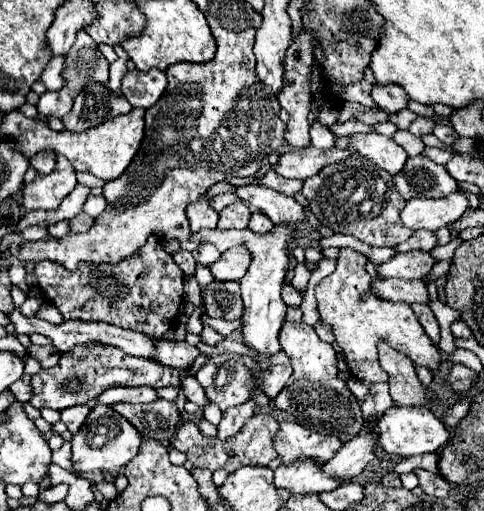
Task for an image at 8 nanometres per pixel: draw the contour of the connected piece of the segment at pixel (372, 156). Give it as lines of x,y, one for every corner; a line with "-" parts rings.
355,134
349,144
357,154
371,160
375,166
387,170
391,176
399,174
405,166
407,152
387,136
379,134

